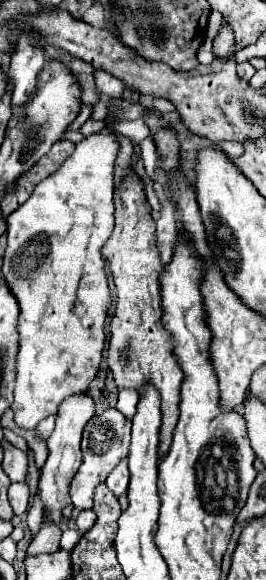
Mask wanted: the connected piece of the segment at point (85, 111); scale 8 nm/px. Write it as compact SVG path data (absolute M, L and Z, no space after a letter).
M83 104L83 106L81 106L79 116L73 120L73 124L69 126L69 130L79 130L79 128L87 122L87 118L91 116L91 110L93 110L93 106L91 106L91 104Z

